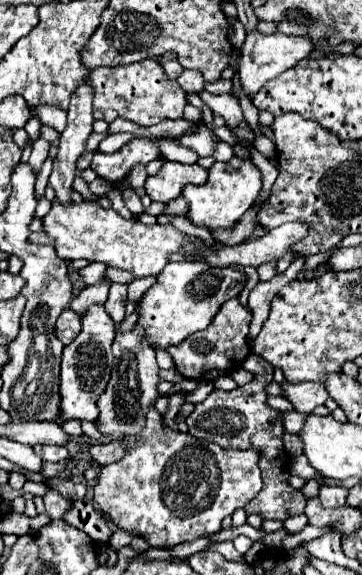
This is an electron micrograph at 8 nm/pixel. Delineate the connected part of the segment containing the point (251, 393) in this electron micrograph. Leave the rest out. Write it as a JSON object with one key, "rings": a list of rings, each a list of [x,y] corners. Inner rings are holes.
{"rings":[[[250,354],[244,360],[242,368],[252,372],[254,378],[248,384],[238,386],[232,392],[212,390],[212,394],[204,402],[196,404],[194,412],[186,418],[188,430],[194,438],[214,442],[222,448],[240,448],[240,450],[252,448],[260,454],[258,464],[262,470],[264,486],[262,486],[262,492],[256,494],[256,498],[244,506],[244,512],[248,516],[258,514],[262,520],[288,520],[292,516],[300,516],[304,512],[306,498],[304,498],[302,490],[292,488],[288,482],[290,480],[290,472],[288,472],[290,458],[282,444],[282,438],[286,434],[284,422],[282,422],[282,412],[268,406],[266,386],[272,382],[274,368],[272,368],[272,364],[268,364],[264,358],[260,358],[256,354]]]}

